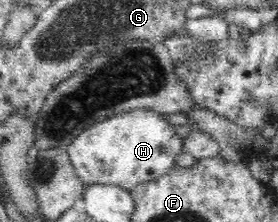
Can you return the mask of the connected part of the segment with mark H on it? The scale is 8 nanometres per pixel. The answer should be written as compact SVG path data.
M146 109L107 118L83 130L65 149L84 185L114 185L131 191L134 186L162 177L174 169L174 156L182 154L182 138L166 124L164 114Z

